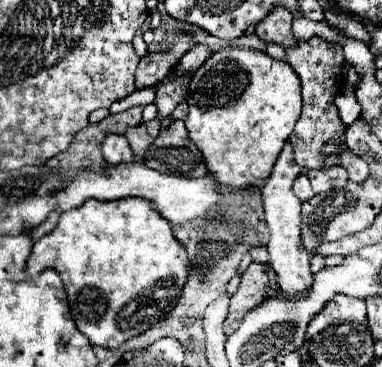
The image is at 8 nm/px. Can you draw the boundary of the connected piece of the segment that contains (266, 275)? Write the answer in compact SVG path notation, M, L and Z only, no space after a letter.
M252 262L250 268L242 274L236 294L230 298L230 312L224 322L226 336L230 336L240 326L240 320L244 318L244 314L252 310L256 304L260 304L264 296L270 296L272 290L280 290L272 268L268 264Z

